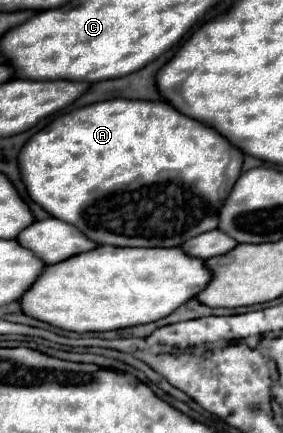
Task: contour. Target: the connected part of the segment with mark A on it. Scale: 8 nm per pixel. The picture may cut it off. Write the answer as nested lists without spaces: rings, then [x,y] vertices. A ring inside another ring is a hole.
[[[116,98],[116,100],[104,100],[104,102],[96,102],[96,104],[88,104],[76,110],[70,110],[66,114],[56,116],[46,128],[42,128],[40,132],[36,132],[20,150],[18,154],[18,166],[20,166],[20,174],[22,174],[22,182],[26,186],[28,196],[40,204],[50,216],[56,216],[58,220],[64,220],[68,224],[76,224],[76,228],[80,228],[80,232],[84,232],[84,236],[88,236],[90,240],[96,240],[98,244],[110,244],[110,246],[148,246],[148,248],[172,248],[172,246],[180,246],[186,240],[210,232],[218,226],[218,210],[224,202],[224,198],[228,198],[234,182],[240,176],[242,170],[242,152],[238,148],[234,148],[228,140],[224,140],[216,130],[204,126],[202,122],[188,118],[184,114],[180,114],[176,108],[172,108],[166,102],[146,102],[146,100],[124,100],[124,98]]]

